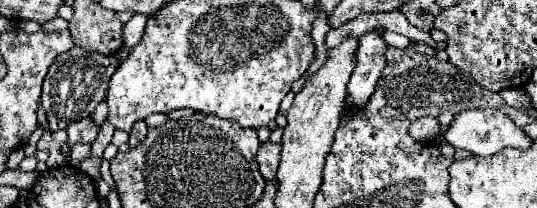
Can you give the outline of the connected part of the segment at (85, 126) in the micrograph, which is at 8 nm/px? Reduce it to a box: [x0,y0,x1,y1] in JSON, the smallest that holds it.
[67,119,99,145]

